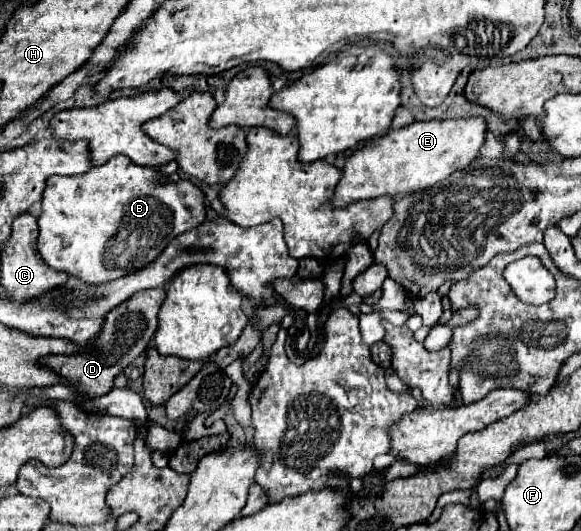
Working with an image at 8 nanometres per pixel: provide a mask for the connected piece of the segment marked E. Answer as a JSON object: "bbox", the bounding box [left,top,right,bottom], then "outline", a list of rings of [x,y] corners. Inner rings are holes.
{"bbox":[332,117,486,207],"outline":[[[466,117],[466,119],[444,119],[444,121],[414,121],[408,127],[388,131],[386,135],[368,141],[362,149],[354,151],[344,167],[342,167],[342,177],[336,185],[334,197],[332,197],[332,207],[346,207],[354,201],[364,201],[364,199],[376,199],[376,197],[394,197],[394,195],[408,195],[422,191],[448,175],[452,175],[458,169],[466,169],[478,155],[478,149],[484,143],[486,135],[486,123],[482,117]]]}

